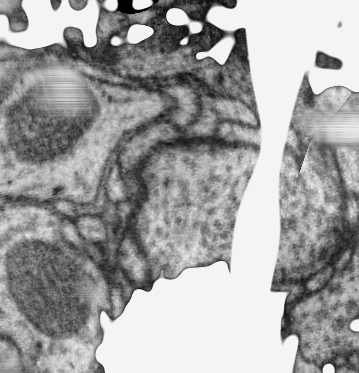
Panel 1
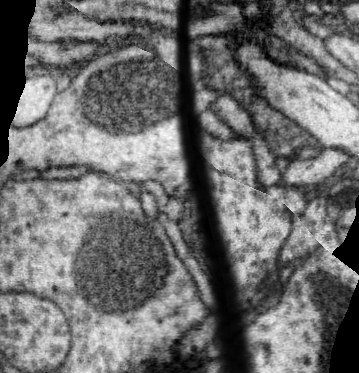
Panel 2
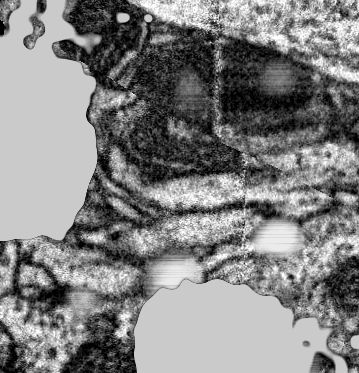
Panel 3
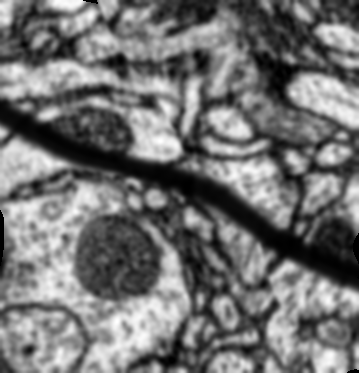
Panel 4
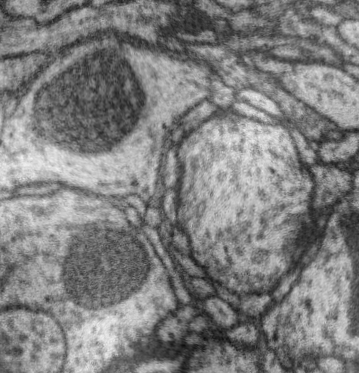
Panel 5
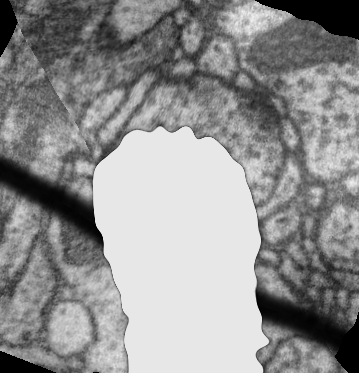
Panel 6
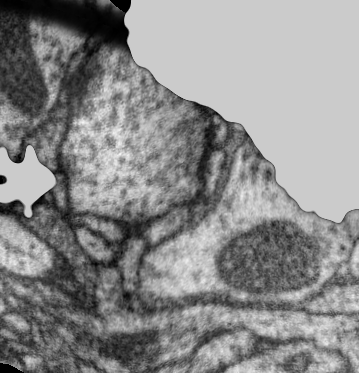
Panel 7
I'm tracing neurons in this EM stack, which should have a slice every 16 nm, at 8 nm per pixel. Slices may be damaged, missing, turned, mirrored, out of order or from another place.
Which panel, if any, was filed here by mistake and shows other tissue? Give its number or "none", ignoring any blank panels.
3

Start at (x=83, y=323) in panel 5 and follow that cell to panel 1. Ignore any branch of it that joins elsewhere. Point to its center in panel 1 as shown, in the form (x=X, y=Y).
(x=11, y=273)

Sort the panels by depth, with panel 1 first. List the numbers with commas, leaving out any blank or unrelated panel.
1, 6, 4, 7, 5, 2

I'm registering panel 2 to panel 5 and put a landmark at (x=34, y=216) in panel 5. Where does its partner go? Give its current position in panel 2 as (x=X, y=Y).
(x=56, y=202)

